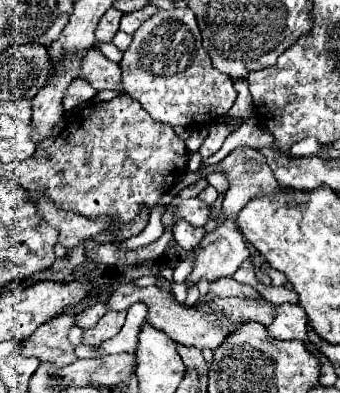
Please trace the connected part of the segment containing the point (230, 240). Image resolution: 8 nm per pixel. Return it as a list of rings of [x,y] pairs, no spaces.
[[[226,219],[214,233],[202,239],[202,249],[198,251],[194,271],[188,275],[186,283],[198,283],[200,277],[208,281],[232,277],[248,257],[248,245],[246,239],[242,239],[242,231],[238,231],[238,223]]]

